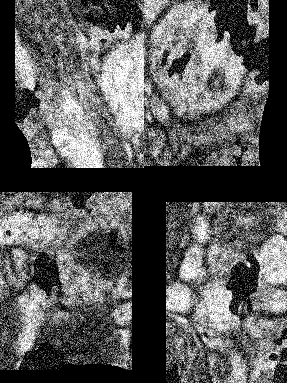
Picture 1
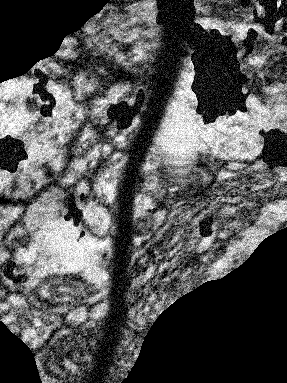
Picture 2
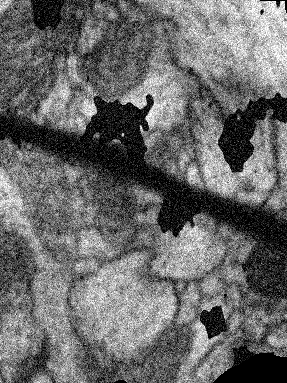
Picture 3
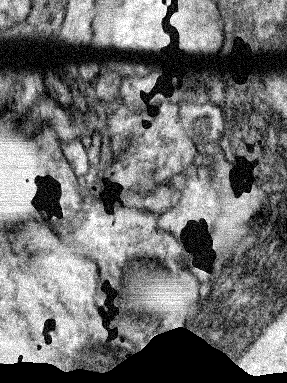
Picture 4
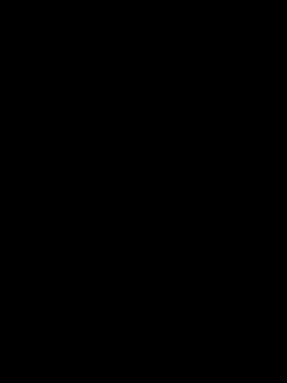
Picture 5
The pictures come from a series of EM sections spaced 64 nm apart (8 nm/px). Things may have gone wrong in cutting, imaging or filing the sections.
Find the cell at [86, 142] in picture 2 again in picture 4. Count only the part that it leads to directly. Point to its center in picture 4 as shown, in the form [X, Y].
[77, 155]

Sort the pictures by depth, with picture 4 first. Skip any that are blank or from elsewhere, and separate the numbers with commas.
4, 3, 1, 2

